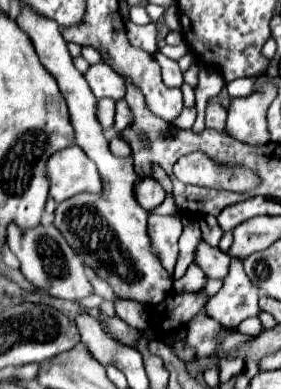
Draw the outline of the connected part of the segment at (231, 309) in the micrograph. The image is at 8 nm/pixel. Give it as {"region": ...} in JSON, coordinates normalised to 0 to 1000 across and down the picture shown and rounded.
{"region":[[[822,661],[822,692],[794,738],[765,763],[744,769],[737,799],[786,835],[836,846],[865,820],[907,815],[922,805],[922,743],[886,722],[865,697],[865,666]]]}

